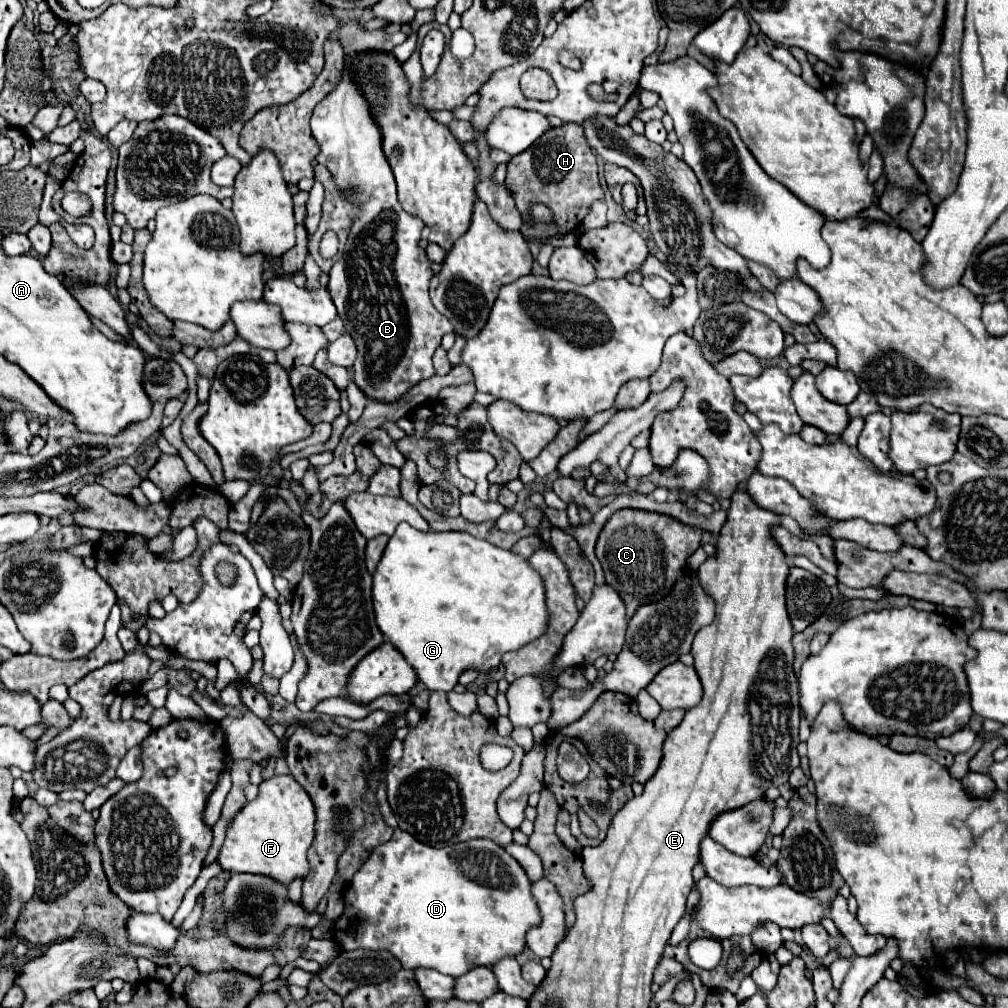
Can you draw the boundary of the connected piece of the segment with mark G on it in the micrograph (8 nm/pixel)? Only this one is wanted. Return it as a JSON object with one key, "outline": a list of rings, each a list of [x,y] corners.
{"outline":[[[398,524],[374,572],[376,624],[432,692],[450,692],[464,670],[488,672],[506,652],[540,638],[548,626],[544,582],[530,562],[464,532],[420,532]]]}

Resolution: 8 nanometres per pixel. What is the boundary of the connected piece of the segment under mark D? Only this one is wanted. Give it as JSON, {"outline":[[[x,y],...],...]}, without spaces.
{"outline":[[[394,830],[392,840],[380,844],[356,872],[354,880],[344,890],[344,902],[346,912],[342,920],[350,930],[340,928],[338,940],[342,940],[346,950],[386,948],[402,962],[402,968],[432,968],[454,978],[470,968],[490,968],[506,956],[520,956],[526,948],[524,934],[528,928],[540,924],[540,910],[532,896],[532,882],[524,868],[492,840],[468,840],[432,848],[414,840],[408,832]]]}

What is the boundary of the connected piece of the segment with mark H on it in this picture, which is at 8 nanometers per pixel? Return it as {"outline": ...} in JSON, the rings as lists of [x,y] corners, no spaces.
{"outline":[[[566,122],[562,128],[546,132],[526,152],[514,156],[506,166],[506,190],[512,194],[522,220],[528,220],[528,208],[532,204],[546,204],[552,208],[552,216],[556,224],[560,224],[560,230],[574,232],[582,224],[592,202],[604,200],[596,156],[586,142],[584,128]]]}

